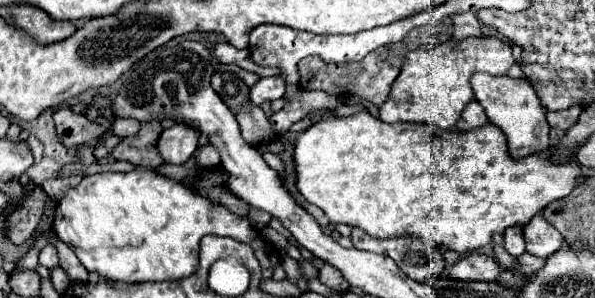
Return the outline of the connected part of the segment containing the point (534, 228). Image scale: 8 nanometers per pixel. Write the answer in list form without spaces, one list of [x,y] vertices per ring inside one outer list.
[[[541,213],[529,221],[529,225],[525,227],[525,237],[527,237],[527,253],[537,257],[549,257],[557,253],[563,245],[567,245],[559,235],[559,231],[553,229],[553,225]]]

